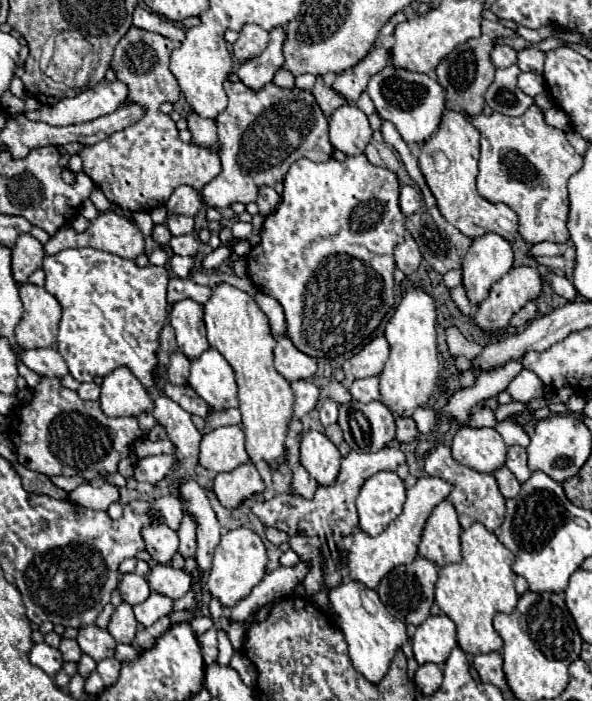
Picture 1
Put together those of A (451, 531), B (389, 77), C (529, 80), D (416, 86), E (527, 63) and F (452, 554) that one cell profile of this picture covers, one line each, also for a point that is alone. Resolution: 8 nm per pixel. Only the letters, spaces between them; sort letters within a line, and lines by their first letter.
A F
B D
C
E

